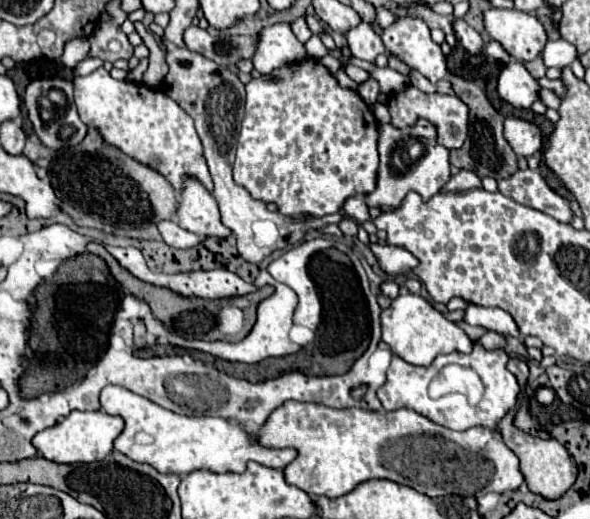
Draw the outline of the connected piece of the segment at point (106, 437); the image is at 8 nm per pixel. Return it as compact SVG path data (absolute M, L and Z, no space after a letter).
M73 410L57 425L37 433L33 437L33 447L49 461L55 463L93 463L105 459L113 451L113 439L123 431L123 419L107 415L105 411Z

